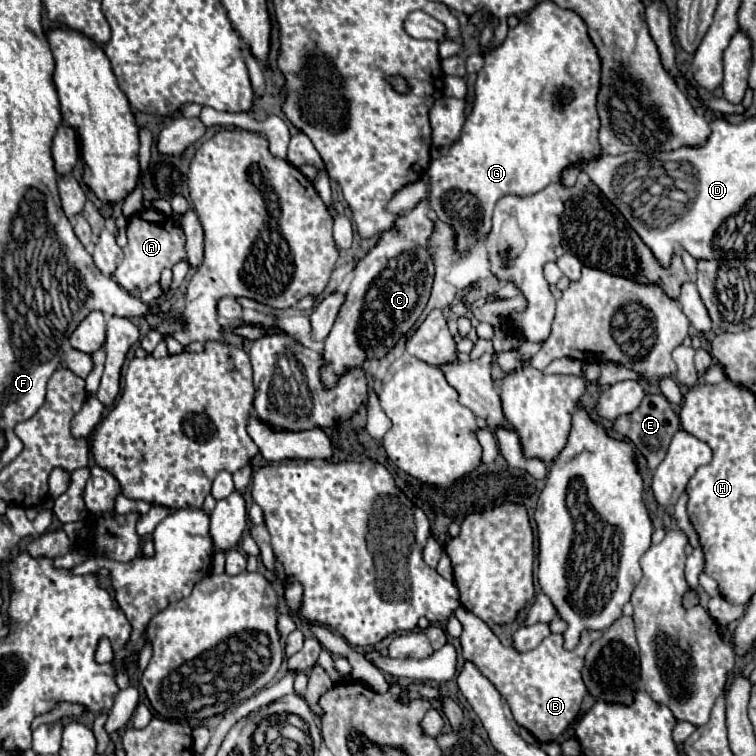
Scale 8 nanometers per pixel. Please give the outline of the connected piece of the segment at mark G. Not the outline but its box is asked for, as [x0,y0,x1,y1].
[427,1,601,251]

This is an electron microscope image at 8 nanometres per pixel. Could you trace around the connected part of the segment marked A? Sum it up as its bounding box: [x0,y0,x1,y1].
[115,209,185,291]

